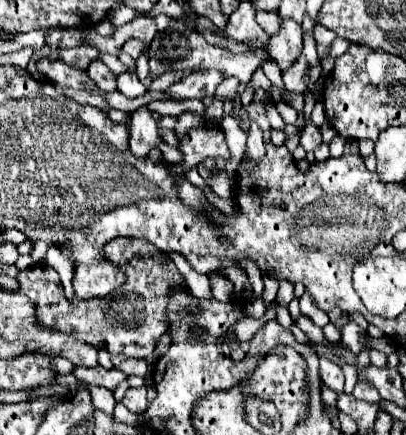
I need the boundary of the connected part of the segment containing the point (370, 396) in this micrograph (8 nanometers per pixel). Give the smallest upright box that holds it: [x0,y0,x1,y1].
[353,380,381,404]

